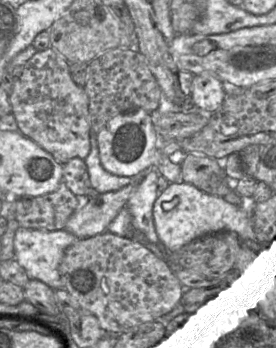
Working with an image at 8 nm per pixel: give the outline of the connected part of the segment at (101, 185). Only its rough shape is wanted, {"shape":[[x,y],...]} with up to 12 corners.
{"shape":[[90,128],[90,152],[84,159],[94,190],[117,191],[131,176],[107,172],[100,163],[97,133]]}

